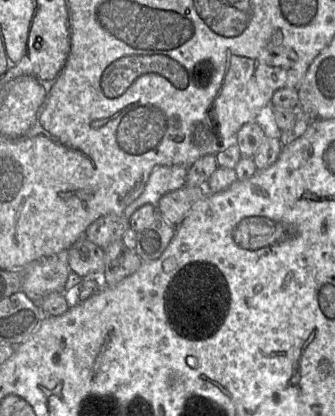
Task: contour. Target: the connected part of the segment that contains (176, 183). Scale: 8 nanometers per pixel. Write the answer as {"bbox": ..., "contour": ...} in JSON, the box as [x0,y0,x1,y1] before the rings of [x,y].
{"bbox":[124,166,187,219],"contour":[[[156,166],[148,179],[142,194],[124,210],[129,219],[132,214],[145,204],[156,207],[160,199],[167,193],[178,190],[186,184],[187,169],[184,166]]]}

